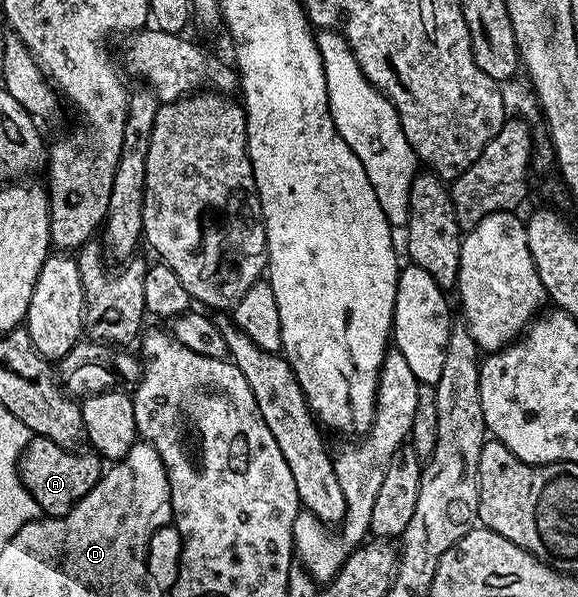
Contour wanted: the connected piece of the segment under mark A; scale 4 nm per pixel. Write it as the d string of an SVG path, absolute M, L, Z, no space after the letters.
M33 436L29 445L21 451L21 460L17 470L21 474L23 486L35 498L38 509L46 517L62 516L84 498L99 482L103 475L103 460L96 451L86 450L82 456L76 456L76 451L51 442L51 438Z

